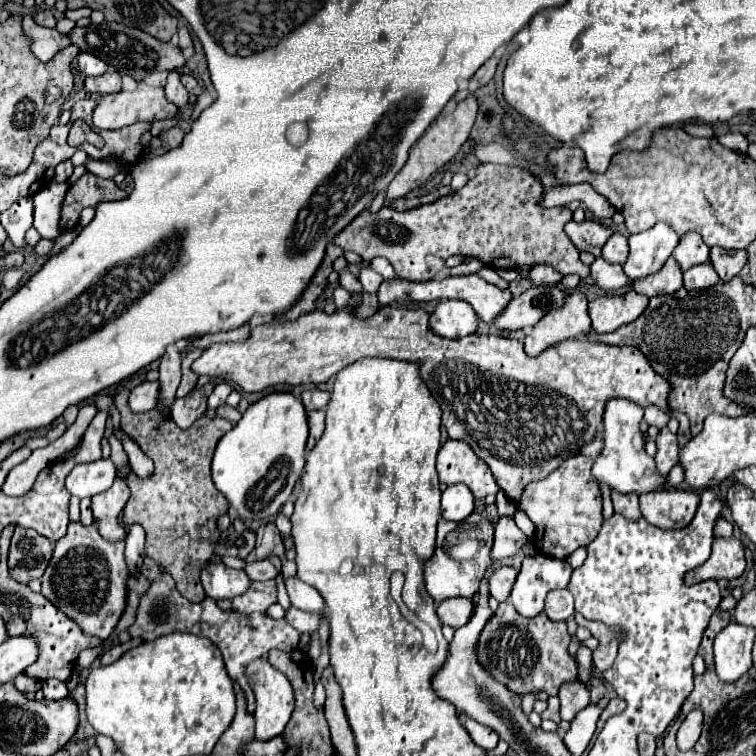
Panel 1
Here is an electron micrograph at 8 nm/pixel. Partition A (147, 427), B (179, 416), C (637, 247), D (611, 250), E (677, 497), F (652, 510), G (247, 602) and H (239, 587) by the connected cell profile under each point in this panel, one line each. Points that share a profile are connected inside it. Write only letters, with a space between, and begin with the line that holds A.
A
B
C
D
E F
G
H

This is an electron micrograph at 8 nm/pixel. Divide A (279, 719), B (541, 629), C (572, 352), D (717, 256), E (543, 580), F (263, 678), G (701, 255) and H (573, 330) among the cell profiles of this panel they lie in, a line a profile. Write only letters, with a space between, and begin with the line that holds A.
A F
B
C
D
E
G
H

